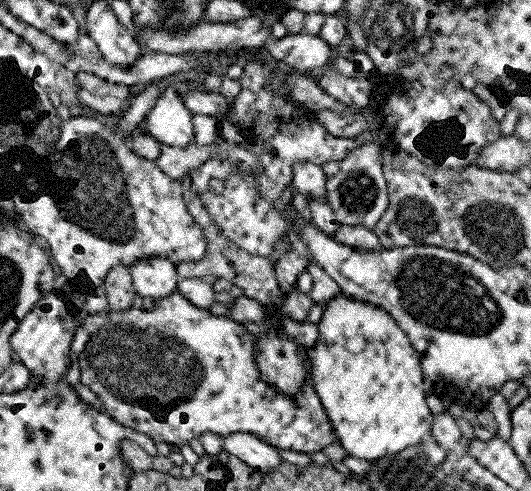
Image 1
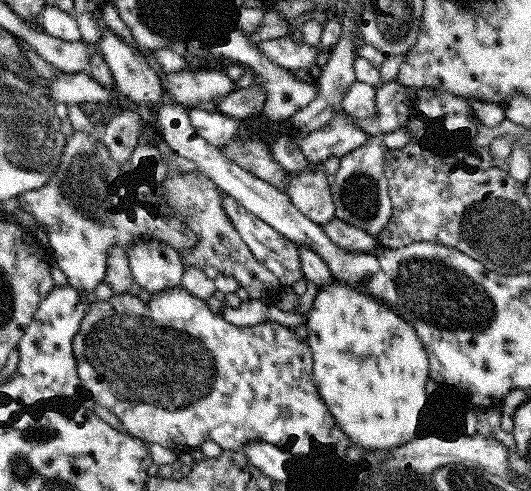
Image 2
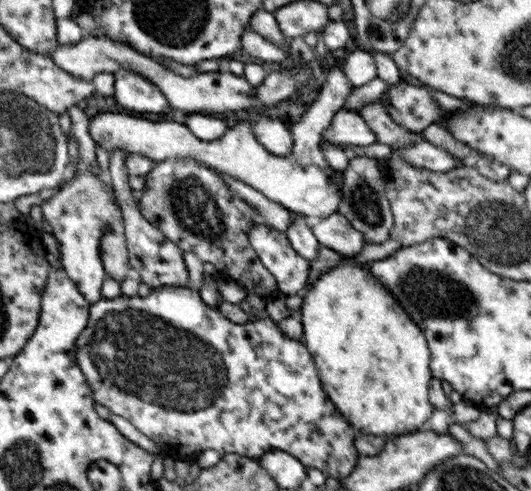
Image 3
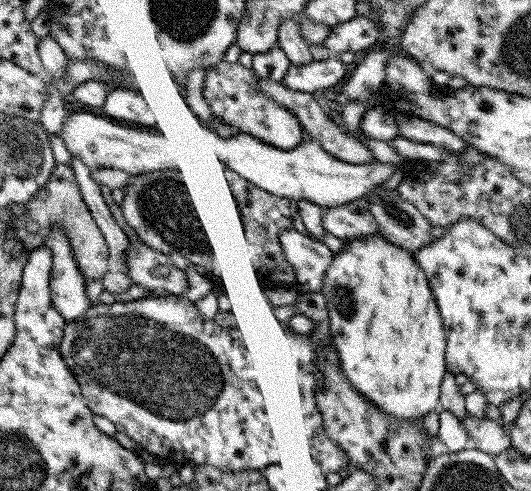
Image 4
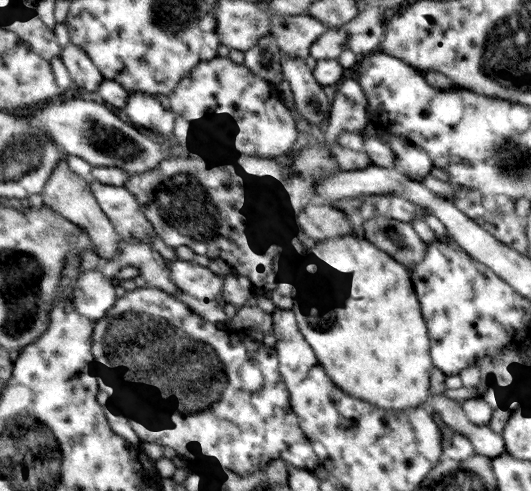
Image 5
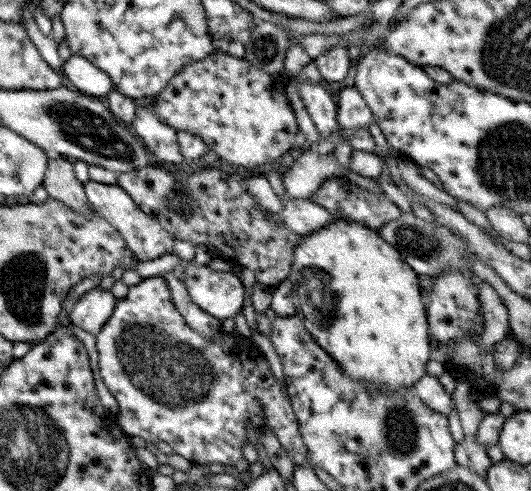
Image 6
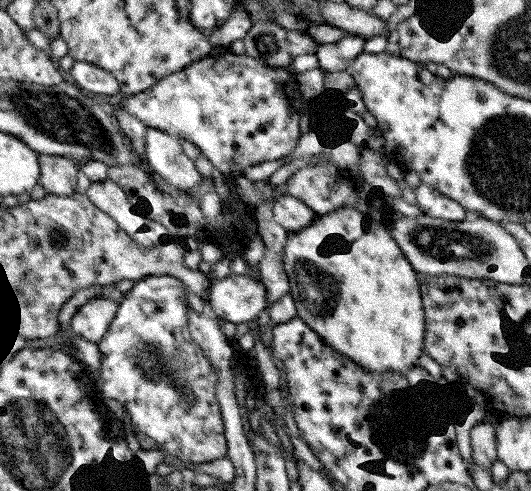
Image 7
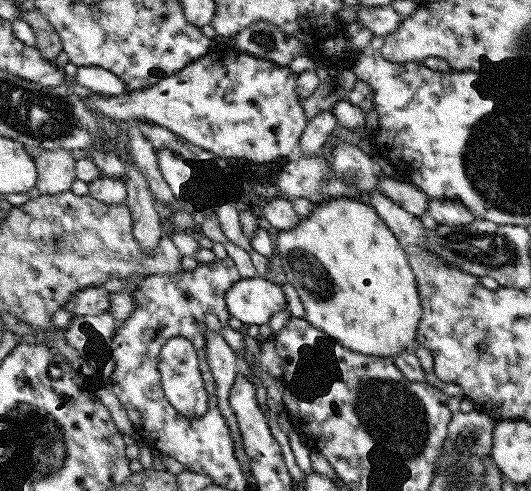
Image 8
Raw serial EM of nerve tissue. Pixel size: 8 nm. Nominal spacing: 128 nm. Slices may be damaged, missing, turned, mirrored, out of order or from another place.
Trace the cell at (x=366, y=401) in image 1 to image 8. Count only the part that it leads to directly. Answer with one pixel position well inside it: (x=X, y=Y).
(x=354, y=280)

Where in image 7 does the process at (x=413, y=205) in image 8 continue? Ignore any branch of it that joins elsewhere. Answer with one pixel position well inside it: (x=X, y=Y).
(x=373, y=165)

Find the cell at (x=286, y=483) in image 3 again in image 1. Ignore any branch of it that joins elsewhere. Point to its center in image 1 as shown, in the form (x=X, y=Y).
(x=254, y=452)

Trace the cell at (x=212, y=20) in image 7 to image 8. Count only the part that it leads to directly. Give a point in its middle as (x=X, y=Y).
(x=199, y=7)

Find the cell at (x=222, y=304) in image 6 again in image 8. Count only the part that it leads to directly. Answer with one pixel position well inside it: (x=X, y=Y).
(x=253, y=301)

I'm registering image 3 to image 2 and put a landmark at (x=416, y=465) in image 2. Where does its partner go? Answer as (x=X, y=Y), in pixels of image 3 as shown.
(x=416, y=465)

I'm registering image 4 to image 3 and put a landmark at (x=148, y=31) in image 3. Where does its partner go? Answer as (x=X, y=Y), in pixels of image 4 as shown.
(x=160, y=26)

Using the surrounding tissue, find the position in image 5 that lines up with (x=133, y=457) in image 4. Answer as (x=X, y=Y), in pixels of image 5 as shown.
(x=143, y=453)

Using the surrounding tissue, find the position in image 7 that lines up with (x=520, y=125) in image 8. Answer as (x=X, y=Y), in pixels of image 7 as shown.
(x=520, y=125)

